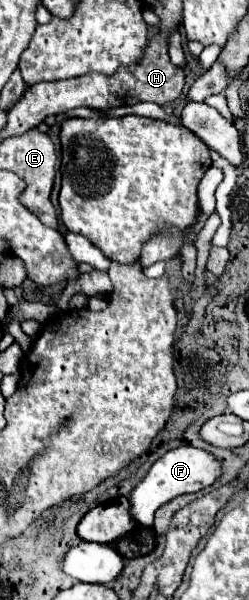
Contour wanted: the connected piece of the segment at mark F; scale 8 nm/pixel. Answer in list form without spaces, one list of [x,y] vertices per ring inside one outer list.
[[[177,447],[169,453],[165,453],[159,461],[153,463],[153,467],[149,469],[149,473],[145,475],[145,479],[131,491],[129,501],[131,501],[131,509],[133,509],[133,517],[149,527],[153,523],[153,513],[167,501],[185,495],[185,493],[197,493],[209,485],[213,485],[219,477],[221,477],[221,463],[217,461],[215,455],[211,455],[205,449],[197,449],[197,447]]]

